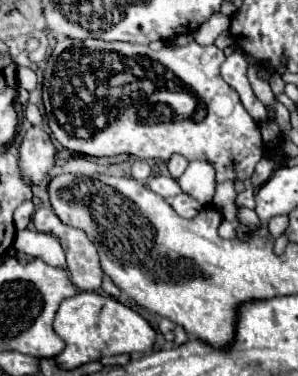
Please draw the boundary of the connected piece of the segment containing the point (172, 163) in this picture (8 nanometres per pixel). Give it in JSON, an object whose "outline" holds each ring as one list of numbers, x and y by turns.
{"outline":[[173,155,173,157,167,161,167,169,169,169,171,177,173,177,173,179,179,179,179,177,183,175,187,163,189,163,189,161,187,161,185,157,181,157,181,155]]}

